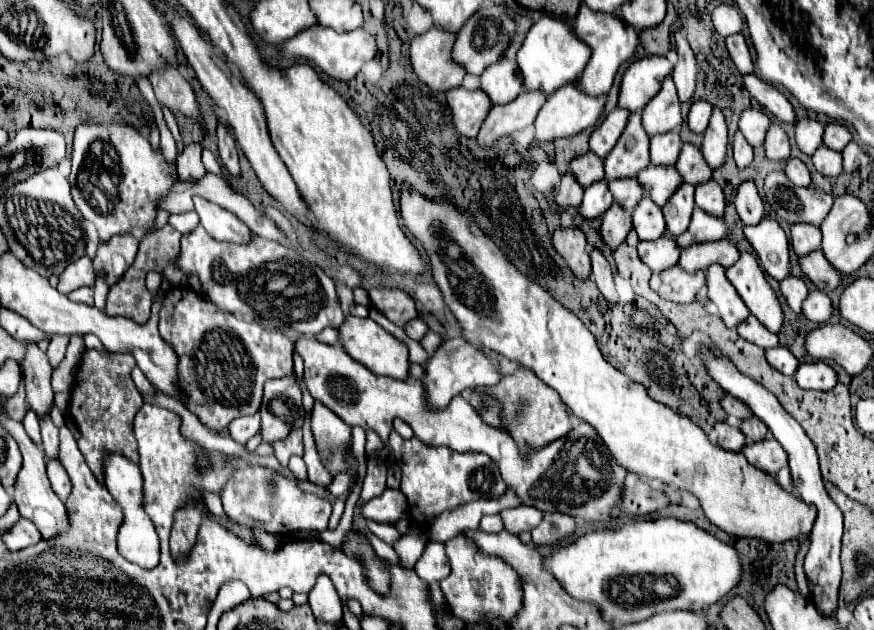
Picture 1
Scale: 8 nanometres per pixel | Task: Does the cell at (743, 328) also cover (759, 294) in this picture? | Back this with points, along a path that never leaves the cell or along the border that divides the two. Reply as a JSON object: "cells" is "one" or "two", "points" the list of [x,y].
{"cells":"two","points":[[751,314],[754,317],[756,317],[756,319],[760,321],[760,323],[764,325],[766,329],[768,329],[768,331],[778,334]]}

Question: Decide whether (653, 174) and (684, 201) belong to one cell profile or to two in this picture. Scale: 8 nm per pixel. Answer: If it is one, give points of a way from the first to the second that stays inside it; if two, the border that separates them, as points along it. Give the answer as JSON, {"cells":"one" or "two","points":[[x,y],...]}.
{"cells":"two","points":[[662,208],[683,182]]}

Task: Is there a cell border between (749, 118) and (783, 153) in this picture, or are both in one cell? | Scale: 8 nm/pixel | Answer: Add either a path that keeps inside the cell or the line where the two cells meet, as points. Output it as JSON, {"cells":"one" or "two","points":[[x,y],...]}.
{"cells":"two","points":[[763,145],[764,139],[766,138],[766,133],[768,132],[768,129],[770,128],[770,125],[774,122],[774,120]]}

